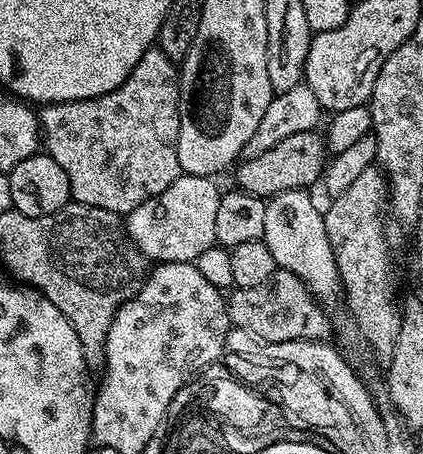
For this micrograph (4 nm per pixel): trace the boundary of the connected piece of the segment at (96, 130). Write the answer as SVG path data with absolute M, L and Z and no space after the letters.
M153 46L149 48L146 54L142 54L142 58L138 62L138 66L134 66L134 70L126 78L126 82L122 86L118 86L114 90L110 90L101 96L95 96L89 100L71 100L70 102L62 102L61 104L47 105L39 113L40 126L42 129L42 144L46 149L47 155L54 158L54 162L58 162L58 166L62 166L62 170L66 170L66 178L70 178L70 190L72 191L72 200L77 204L89 204L95 208L102 210L110 210L117 214L127 214L133 212L138 206L142 206L142 202L154 200L157 196L162 195L182 175L180 163L178 162L178 134L180 133L180 78L178 75L177 65L166 55L160 51L159 47Z

